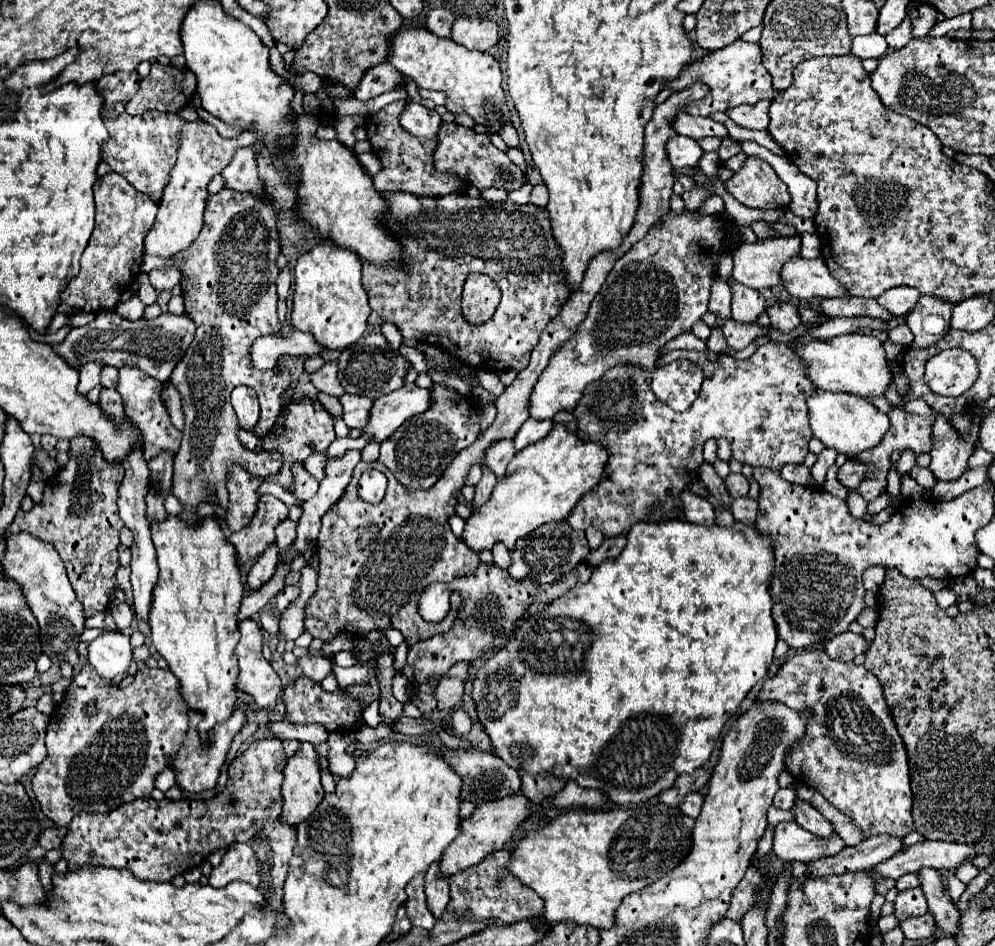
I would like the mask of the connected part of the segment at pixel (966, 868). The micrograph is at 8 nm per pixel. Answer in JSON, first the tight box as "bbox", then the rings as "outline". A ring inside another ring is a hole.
{"bbox":[955,861,979,883],"outline":[[[967,861],[967,865],[961,865],[959,869],[955,869],[955,877],[963,883],[969,883],[973,877],[977,877],[977,873],[979,873],[979,869],[975,869],[969,861]]]}

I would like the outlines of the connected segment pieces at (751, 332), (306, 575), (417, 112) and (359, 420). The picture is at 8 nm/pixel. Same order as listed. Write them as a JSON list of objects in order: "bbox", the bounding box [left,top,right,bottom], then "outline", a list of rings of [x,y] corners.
[{"bbox":[723,319,771,351],"outline":[[[729,319],[725,325],[723,325],[723,335],[727,339],[727,345],[735,351],[747,347],[749,343],[753,343],[757,337],[763,337],[763,335],[769,335],[771,327],[761,327],[757,323],[737,323],[733,319]]]},{"bbox":[299,565,315,597],"outline":[[[311,565],[303,567],[303,571],[301,571],[299,589],[301,589],[301,595],[305,595],[305,597],[311,597],[315,593],[315,569]]]},{"bbox":[399,101,441,137],"outline":[[[409,101],[399,115],[399,123],[407,133],[415,137],[433,137],[439,131],[441,117],[435,109],[427,109],[421,103]]]},{"bbox":[341,393,373,429],"outline":[[[345,393],[341,397],[341,403],[343,403],[343,421],[347,423],[347,427],[363,429],[363,425],[367,425],[367,421],[369,421],[369,411],[371,411],[373,399]]]}]

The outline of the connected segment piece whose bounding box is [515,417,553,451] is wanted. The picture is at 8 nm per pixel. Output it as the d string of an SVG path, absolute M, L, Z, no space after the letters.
M529 417L529 419L521 425L521 429L517 431L517 435L515 435L515 447L517 447L517 451L521 451L523 447L527 447L527 445L531 445L531 443L537 443L537 441L545 439L545 437L549 435L551 427L553 427L553 421L551 421L551 419L547 419L547 421L537 421L537 419L531 419L531 417Z

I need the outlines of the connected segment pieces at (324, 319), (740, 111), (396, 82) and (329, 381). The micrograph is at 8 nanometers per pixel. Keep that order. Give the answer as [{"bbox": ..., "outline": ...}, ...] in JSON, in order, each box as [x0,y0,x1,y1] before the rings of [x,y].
[{"bbox":[291,241,371,351],"outline":[[[325,241],[299,257],[295,265],[295,297],[291,313],[291,325],[297,331],[311,333],[325,349],[343,351],[363,337],[369,313],[371,309],[361,283],[357,253]]]},{"bbox":[727,101,771,129],"outline":[[[757,101],[755,105],[739,105],[729,109],[727,115],[745,129],[767,129],[769,125],[769,105],[771,101]]]},{"bbox":[354,63,405,101],"outline":[[[381,63],[365,73],[354,94],[357,99],[367,101],[397,87],[405,87],[403,75],[391,63]]]},{"bbox":[309,361,345,397],"outline":[[[327,361],[319,371],[309,373],[309,379],[321,393],[327,393],[333,397],[341,397],[345,393],[337,379],[337,361]]]}]

